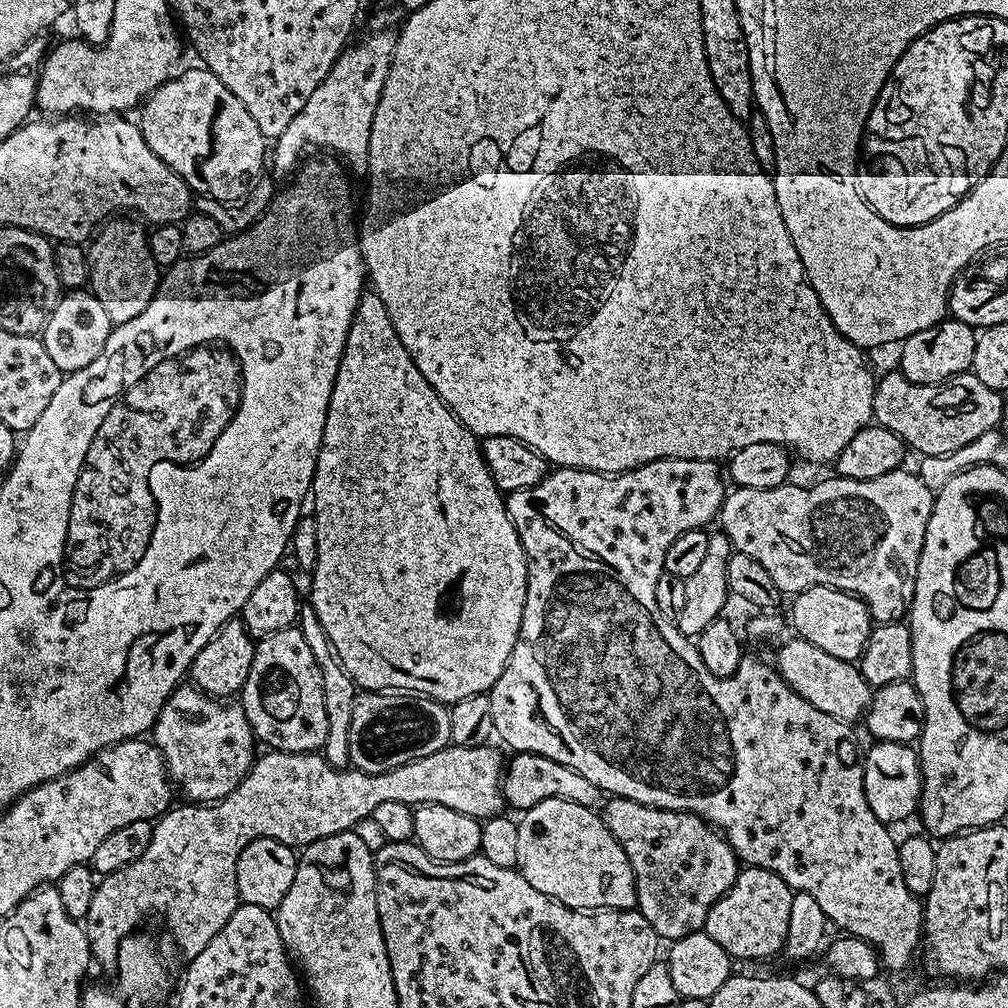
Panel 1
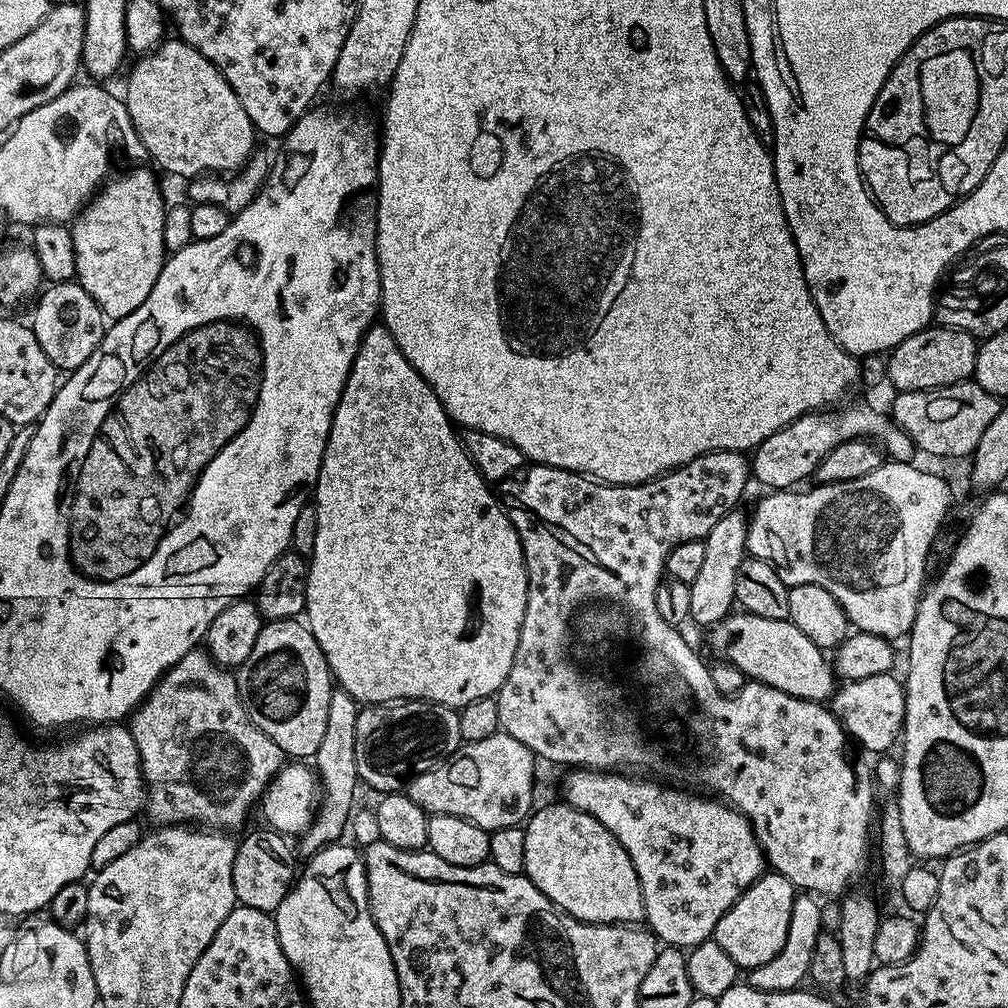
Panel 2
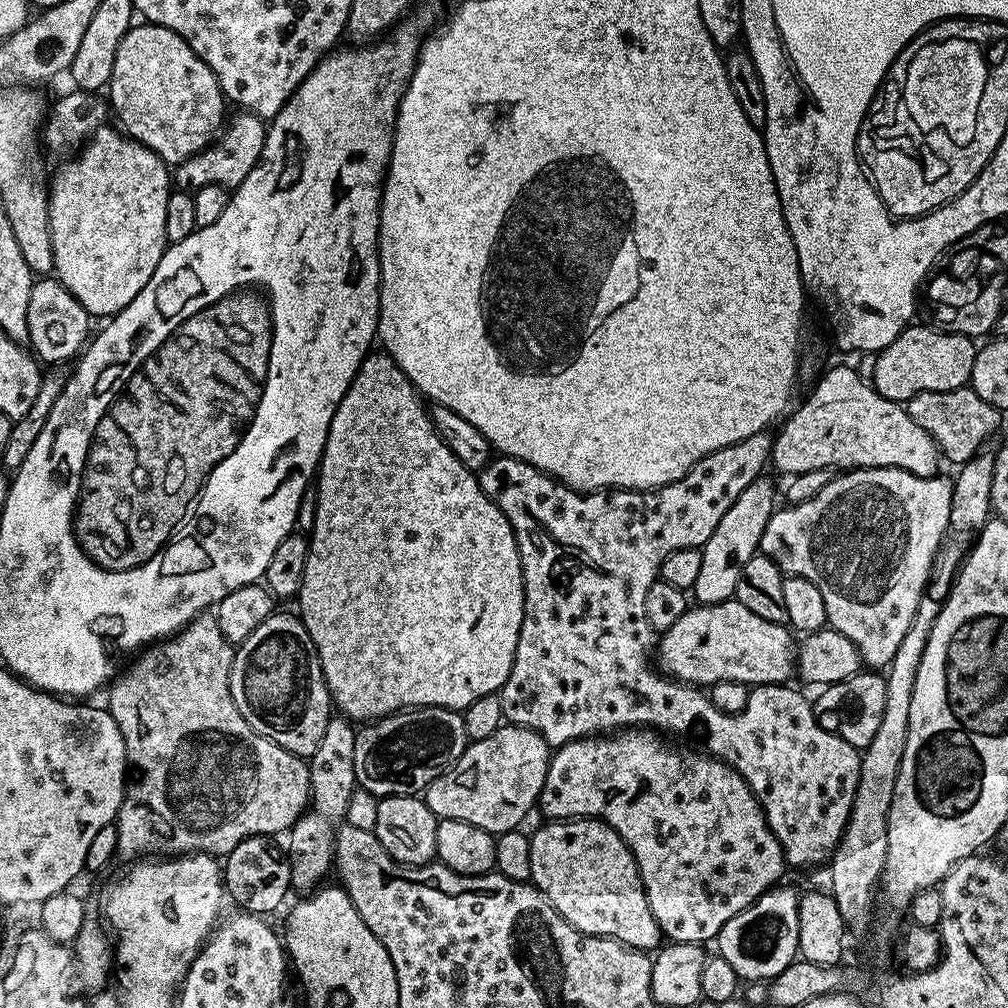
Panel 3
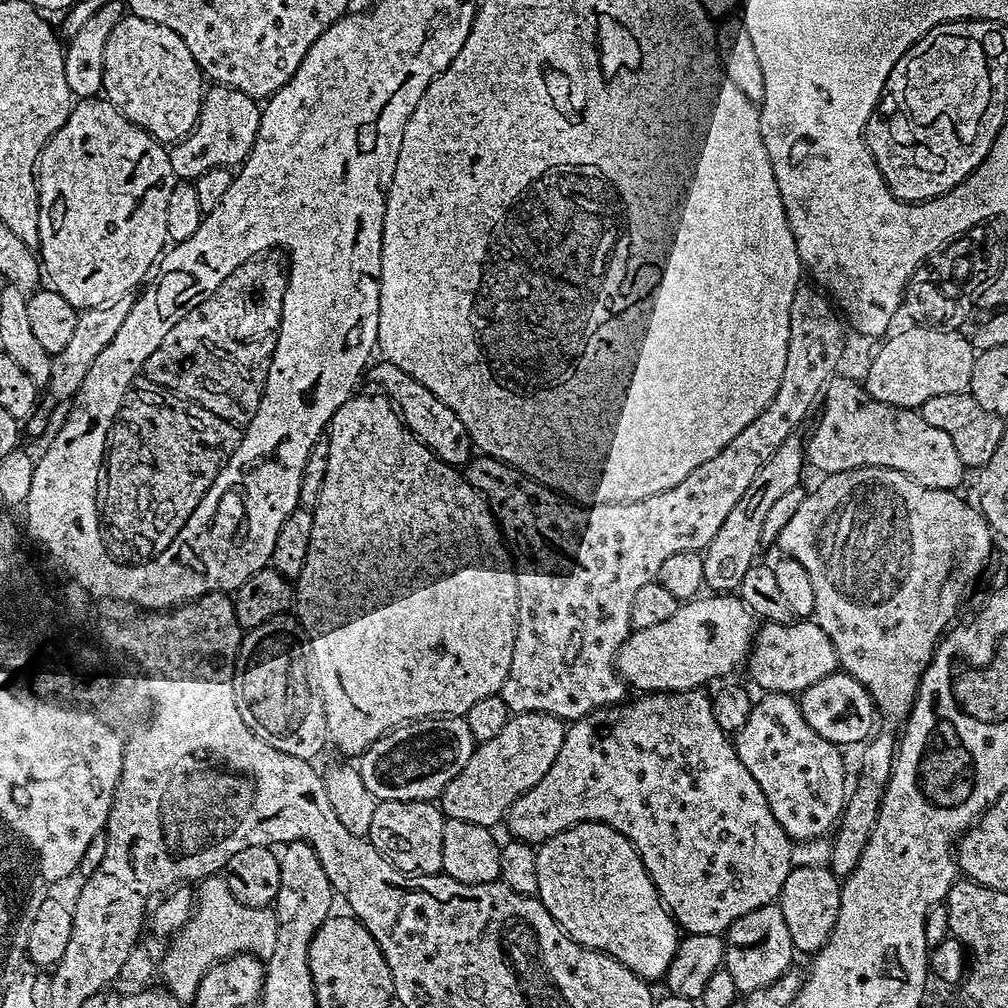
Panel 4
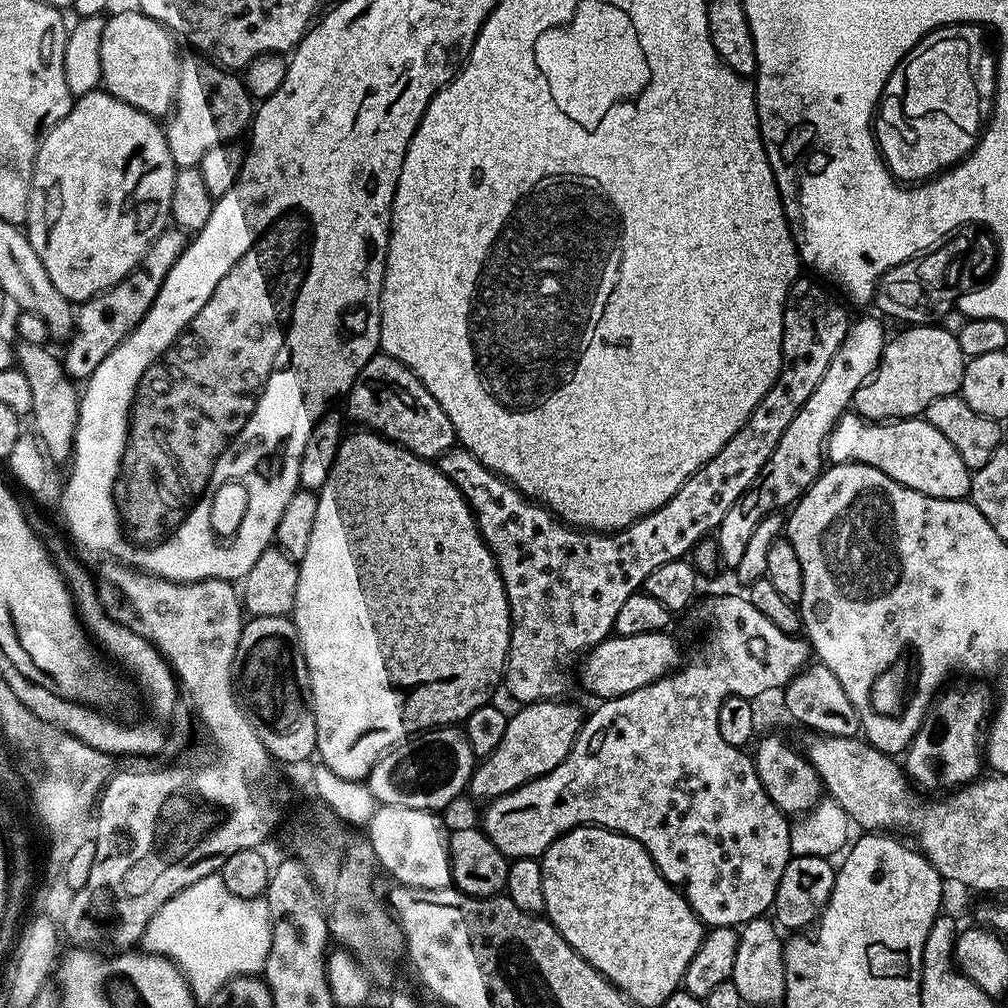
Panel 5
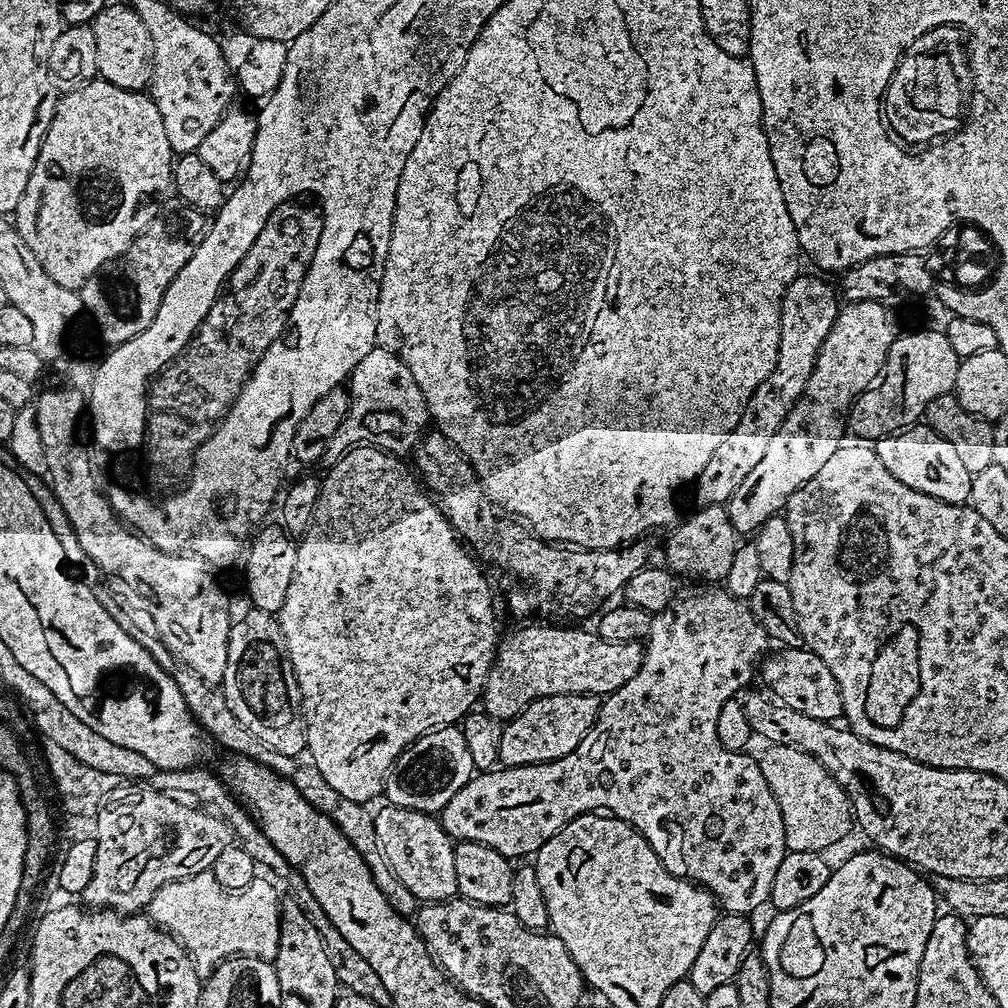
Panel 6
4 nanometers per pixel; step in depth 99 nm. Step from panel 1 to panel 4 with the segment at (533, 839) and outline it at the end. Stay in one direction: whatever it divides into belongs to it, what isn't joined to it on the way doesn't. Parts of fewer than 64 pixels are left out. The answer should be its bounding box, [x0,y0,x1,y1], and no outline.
[536,824,682,982]

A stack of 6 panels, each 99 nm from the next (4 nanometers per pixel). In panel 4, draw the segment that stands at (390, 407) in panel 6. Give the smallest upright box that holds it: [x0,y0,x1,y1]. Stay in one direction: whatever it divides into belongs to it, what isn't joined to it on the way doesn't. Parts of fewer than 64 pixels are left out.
[367,359,474,466]

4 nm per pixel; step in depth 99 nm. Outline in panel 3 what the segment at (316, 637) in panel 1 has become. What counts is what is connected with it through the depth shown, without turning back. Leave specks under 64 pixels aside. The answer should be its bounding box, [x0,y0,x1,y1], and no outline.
[286,714,358,894]

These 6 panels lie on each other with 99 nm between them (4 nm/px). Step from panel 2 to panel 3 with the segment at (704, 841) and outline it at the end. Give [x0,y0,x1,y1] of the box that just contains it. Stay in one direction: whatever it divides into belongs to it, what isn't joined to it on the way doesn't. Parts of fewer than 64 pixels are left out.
[538,727,786,944]

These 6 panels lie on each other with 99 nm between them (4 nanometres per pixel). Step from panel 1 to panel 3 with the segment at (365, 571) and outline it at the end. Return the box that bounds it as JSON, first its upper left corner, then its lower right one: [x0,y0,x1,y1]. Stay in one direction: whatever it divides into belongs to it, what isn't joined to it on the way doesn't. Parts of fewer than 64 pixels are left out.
[298,354,524,722]

